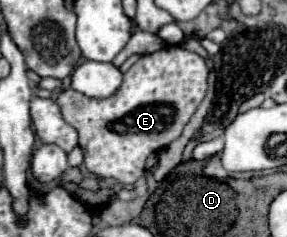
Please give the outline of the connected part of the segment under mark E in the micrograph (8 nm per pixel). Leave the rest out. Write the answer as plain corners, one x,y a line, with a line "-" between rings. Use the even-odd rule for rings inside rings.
174,45
174,47
164,47
160,51
142,55
124,73
122,87
106,99
94,99
74,89
64,89
58,95
56,103
60,105
64,121
72,125
80,135
80,149
84,151
84,165
88,167
88,171
92,171
100,179
116,179
122,185
132,185
144,173
144,163
148,155
168,147
174,139
180,137
188,119
194,115
194,111
202,103
206,89
208,89
208,69
206,69
204,57
200,57
198,53
186,51
180,45

